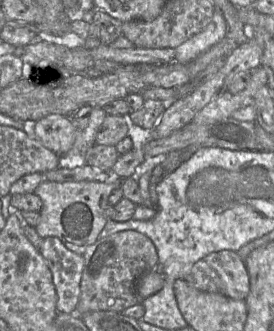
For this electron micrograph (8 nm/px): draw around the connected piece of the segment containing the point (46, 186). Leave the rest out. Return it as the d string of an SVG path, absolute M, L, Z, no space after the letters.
M116 177L110 182L44 180L33 192L42 200L40 219L34 227L36 232L42 238L58 238L68 250L83 256L87 248L100 238L100 232L107 222L104 210L109 205L108 197L120 186L121 179Z

